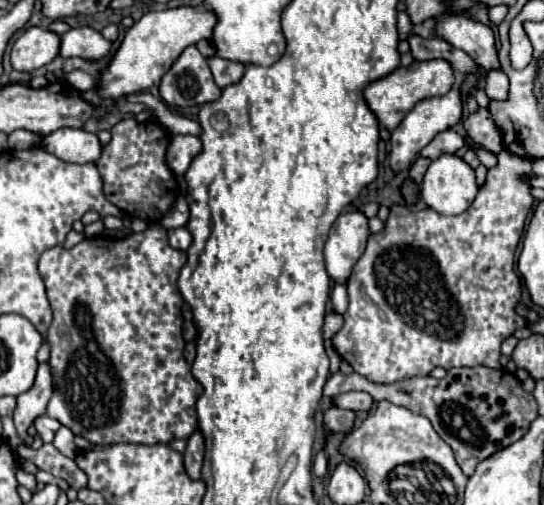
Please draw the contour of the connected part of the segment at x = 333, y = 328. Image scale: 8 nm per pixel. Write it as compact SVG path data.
M330 312L324 320L324 338L330 340L340 328L342 328L342 316L336 312Z

